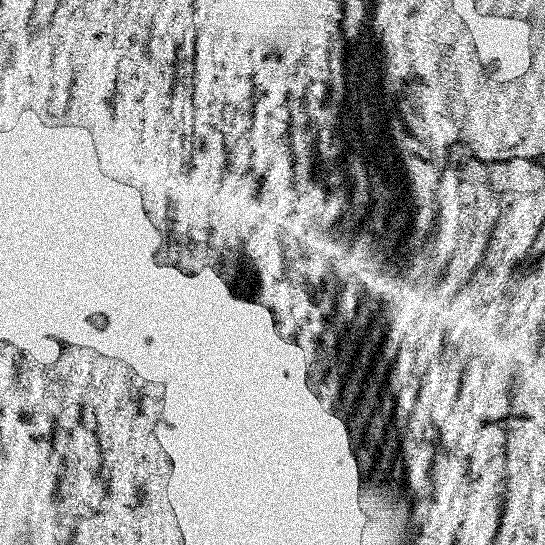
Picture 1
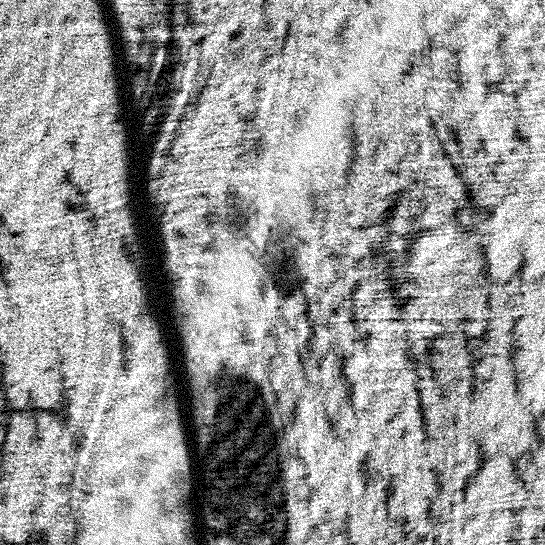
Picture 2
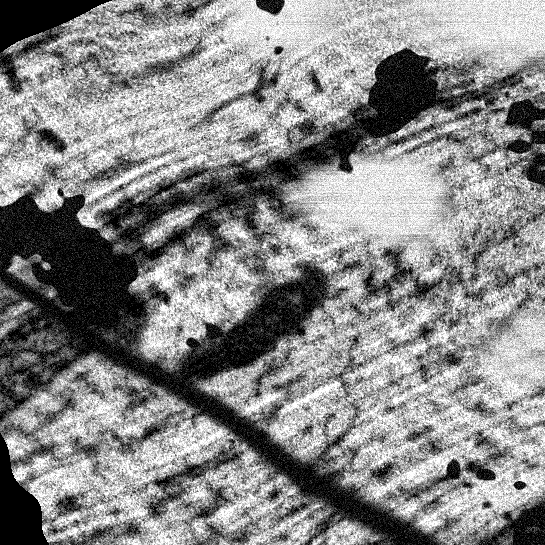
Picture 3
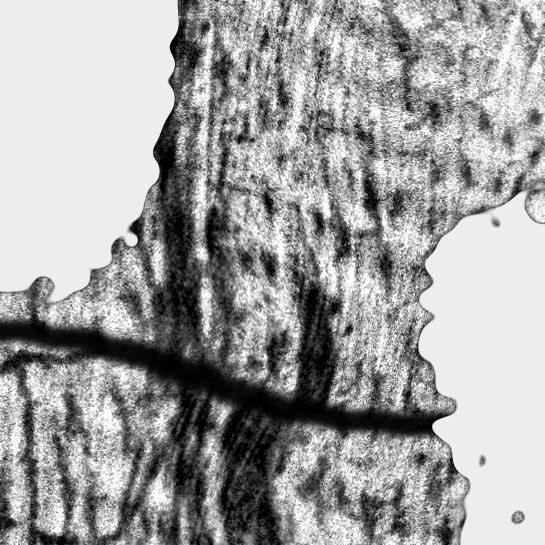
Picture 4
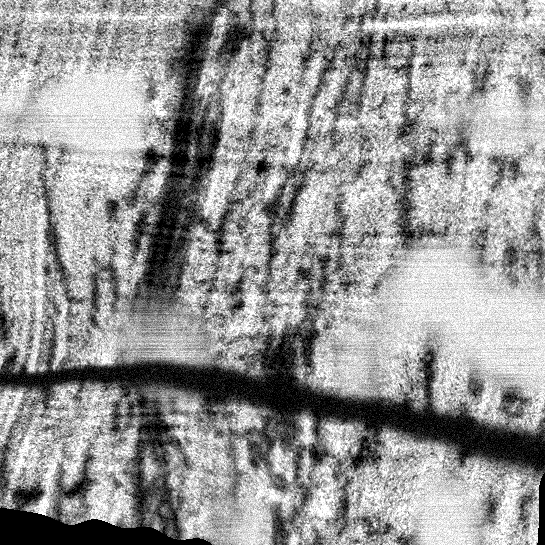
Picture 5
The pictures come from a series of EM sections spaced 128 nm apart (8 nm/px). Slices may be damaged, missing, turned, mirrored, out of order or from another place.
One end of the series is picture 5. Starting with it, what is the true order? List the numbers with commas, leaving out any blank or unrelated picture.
5, 4, 3, 2, 1

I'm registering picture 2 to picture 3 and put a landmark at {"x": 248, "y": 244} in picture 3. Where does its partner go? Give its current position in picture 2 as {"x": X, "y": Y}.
{"x": 203, "y": 271}

